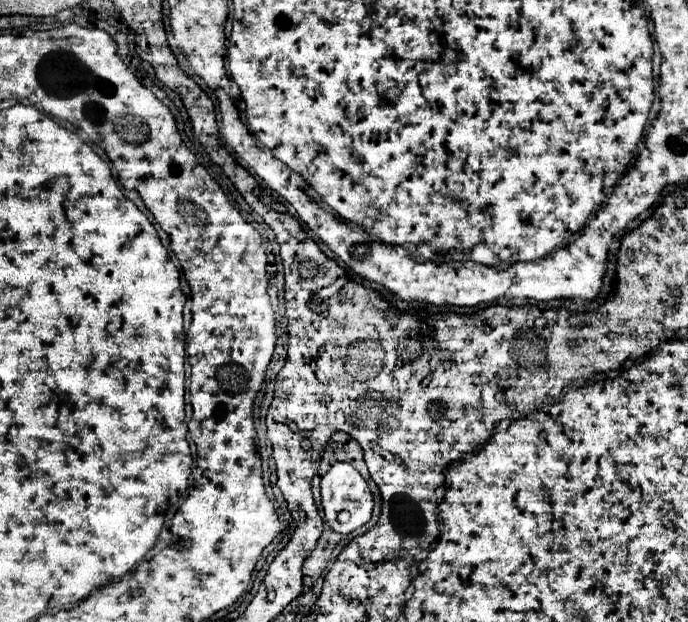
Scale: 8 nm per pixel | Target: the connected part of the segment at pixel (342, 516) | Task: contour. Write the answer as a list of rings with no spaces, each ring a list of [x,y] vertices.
[[[336,462],[324,476],[322,476],[322,506],[326,522],[334,532],[350,534],[356,528],[364,526],[372,518],[374,496],[370,492],[368,482],[358,474],[358,470],[346,462]]]

